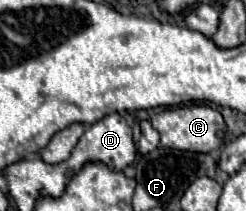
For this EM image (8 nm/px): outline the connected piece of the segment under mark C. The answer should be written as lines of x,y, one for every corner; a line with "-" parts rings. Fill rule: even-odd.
192,104
192,106
162,110
154,114
150,122
160,132
160,144
164,148
186,150
186,152
202,152
202,154
214,152
224,144
224,138
228,132
222,114
206,104

